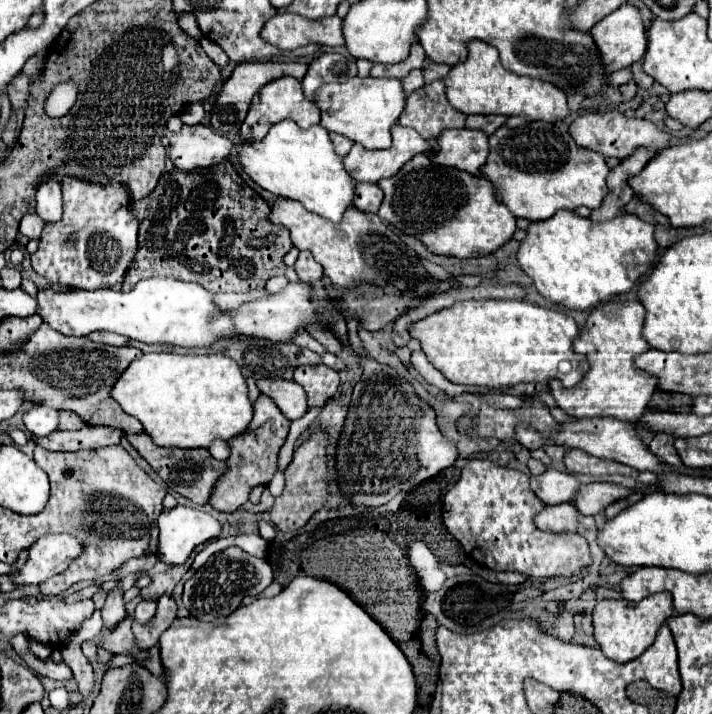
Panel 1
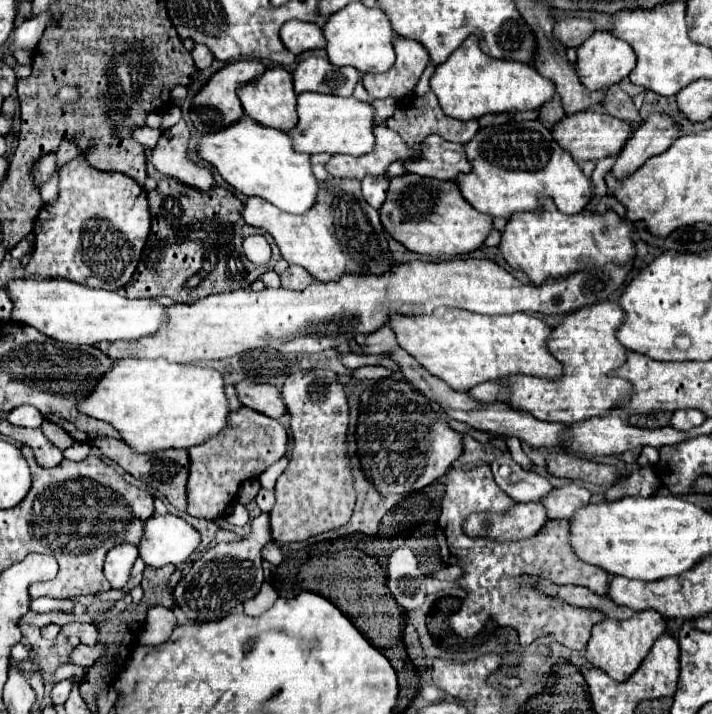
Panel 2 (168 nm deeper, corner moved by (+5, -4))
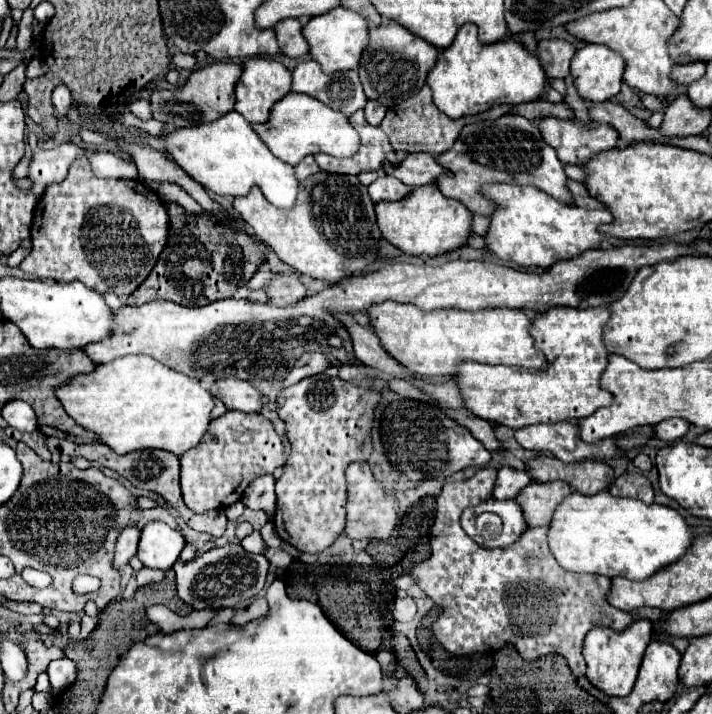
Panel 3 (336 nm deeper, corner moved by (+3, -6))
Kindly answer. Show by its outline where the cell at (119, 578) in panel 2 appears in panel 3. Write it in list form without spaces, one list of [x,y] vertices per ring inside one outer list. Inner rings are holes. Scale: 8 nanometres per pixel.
[[[127,526],[117,540],[117,548],[115,548],[115,568],[121,570],[125,564],[129,564],[129,560],[137,554],[137,542],[139,542],[139,534],[141,530],[137,526]]]

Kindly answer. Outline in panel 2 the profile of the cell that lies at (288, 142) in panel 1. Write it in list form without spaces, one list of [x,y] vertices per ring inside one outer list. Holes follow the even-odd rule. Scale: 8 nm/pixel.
[[[243,116],[221,132],[203,136],[199,156],[213,164],[219,174],[245,196],[261,196],[289,214],[305,214],[317,202],[319,182],[311,170],[311,154],[297,152],[287,132],[265,128]]]

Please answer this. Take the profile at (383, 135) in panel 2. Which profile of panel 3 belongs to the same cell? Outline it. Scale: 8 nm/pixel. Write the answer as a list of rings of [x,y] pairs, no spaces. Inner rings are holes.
[[[357,110],[349,118],[349,122],[359,132],[361,148],[351,158],[343,158],[343,160],[335,156],[327,156],[327,154],[315,154],[319,168],[325,172],[335,172],[335,174],[359,174],[363,170],[379,170],[385,162],[383,144],[387,142],[387,136],[383,134],[381,128],[365,122],[363,110]]]

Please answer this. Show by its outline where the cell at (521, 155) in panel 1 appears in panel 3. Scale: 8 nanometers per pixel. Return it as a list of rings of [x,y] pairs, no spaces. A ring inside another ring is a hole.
[[[501,116],[497,120],[483,120],[475,124],[467,124],[455,146],[451,150],[439,154],[439,164],[451,172],[451,176],[439,176],[435,180],[439,192],[445,198],[453,198],[469,208],[473,214],[491,216],[495,206],[479,194],[481,184],[493,182],[509,182],[509,184],[531,184],[559,202],[571,204],[571,192],[567,190],[567,176],[563,172],[563,164],[559,162],[555,150],[547,146],[541,138],[541,132],[535,122],[529,122],[523,116]]]

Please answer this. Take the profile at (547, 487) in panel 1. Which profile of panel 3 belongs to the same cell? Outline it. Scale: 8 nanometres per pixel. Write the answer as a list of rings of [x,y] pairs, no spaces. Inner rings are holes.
[[[505,466],[497,472],[497,482],[493,486],[493,498],[495,500],[515,498],[519,494],[519,490],[525,488],[529,482],[531,482],[531,478],[523,470],[515,470],[515,468]]]

